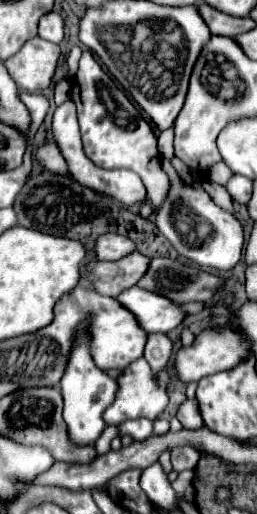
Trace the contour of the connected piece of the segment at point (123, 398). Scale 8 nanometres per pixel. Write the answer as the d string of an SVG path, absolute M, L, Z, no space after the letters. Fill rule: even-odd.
M138 359L122 375L116 377L116 383L118 383L116 399L104 411L104 421L108 425L118 425L126 419L142 419L142 417L146 417L150 421L158 419L164 413L164 409L168 407L168 385L172 379L174 379L174 373L170 367L164 367L158 373L154 373L146 359Z

